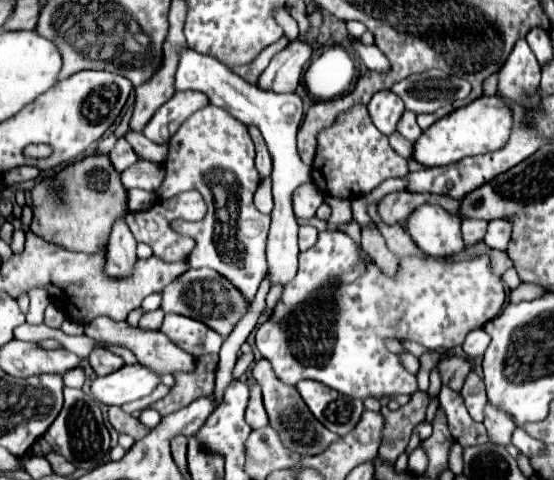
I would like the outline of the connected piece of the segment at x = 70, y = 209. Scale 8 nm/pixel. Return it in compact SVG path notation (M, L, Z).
M93 155L65 167L57 179L39 183L33 189L33 201L31 231L69 251L83 253L95 253L107 245L113 221L127 213L127 191L121 185L119 173L111 167L107 157Z

